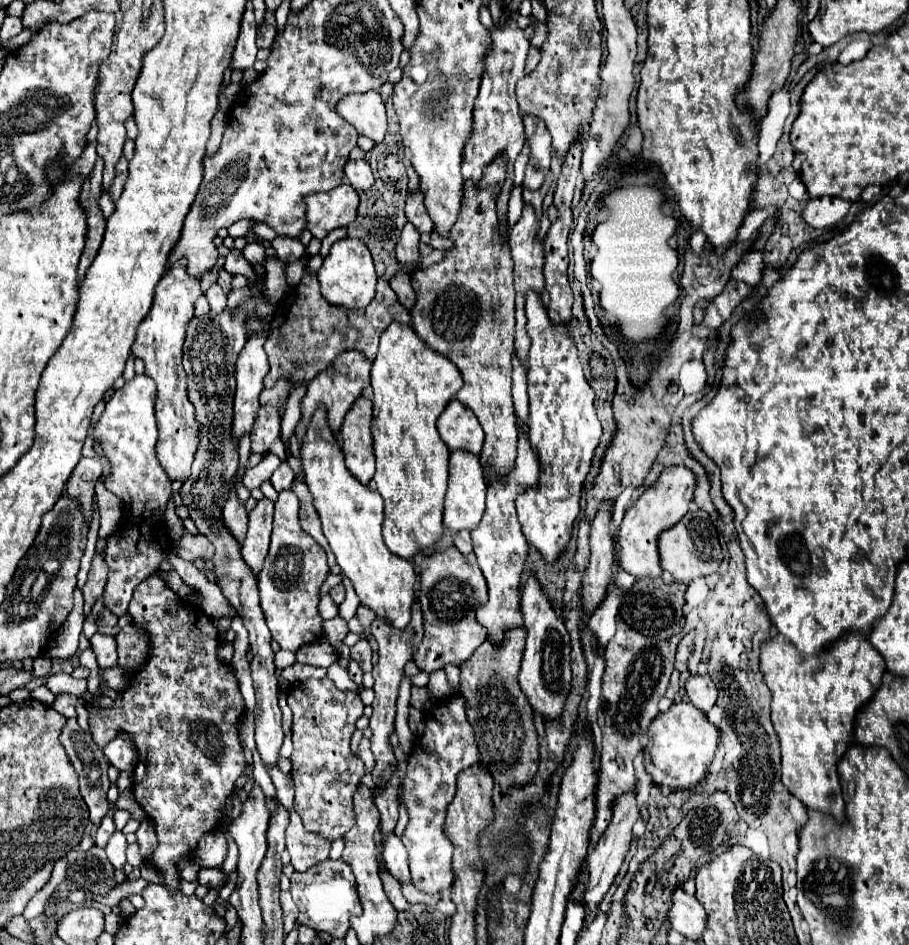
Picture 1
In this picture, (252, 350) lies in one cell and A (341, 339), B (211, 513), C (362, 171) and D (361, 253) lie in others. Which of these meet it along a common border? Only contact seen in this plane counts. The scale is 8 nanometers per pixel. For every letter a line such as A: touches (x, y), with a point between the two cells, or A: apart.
A: touches (265, 351)
B: touches (235, 389)
C: apart
D: apart

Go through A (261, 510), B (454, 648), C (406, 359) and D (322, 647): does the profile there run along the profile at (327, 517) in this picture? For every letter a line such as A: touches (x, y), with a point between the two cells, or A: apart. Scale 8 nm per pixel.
A: apart
B: touches (418, 584)
C: touches (381, 526)
D: apart

